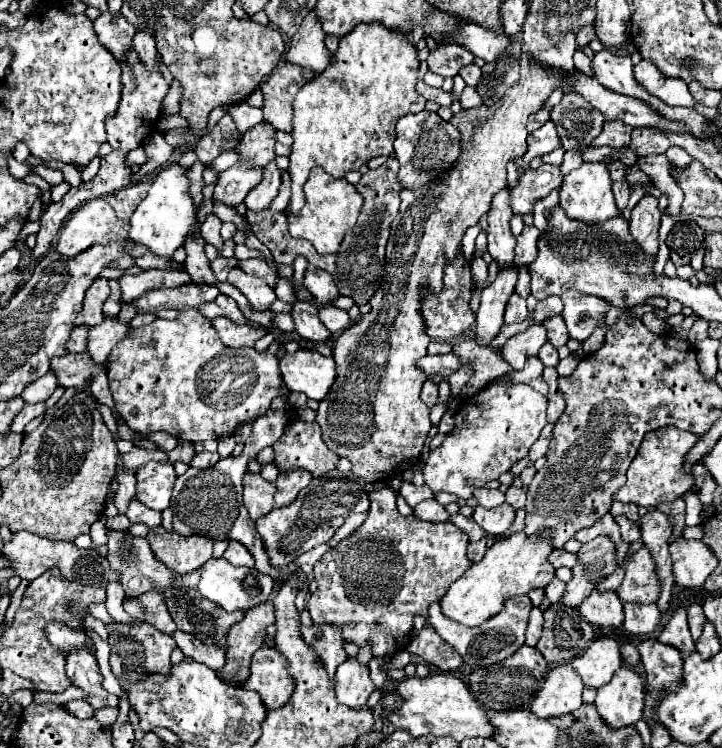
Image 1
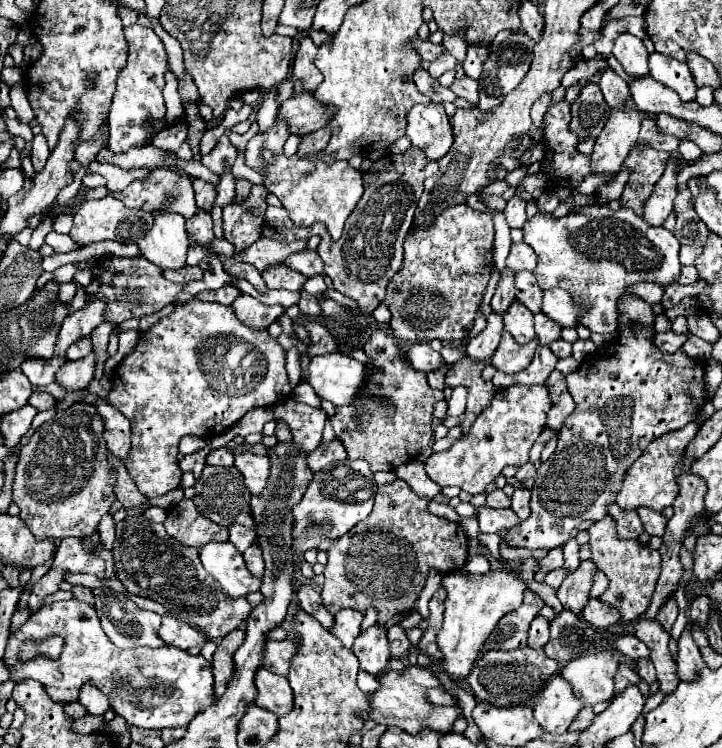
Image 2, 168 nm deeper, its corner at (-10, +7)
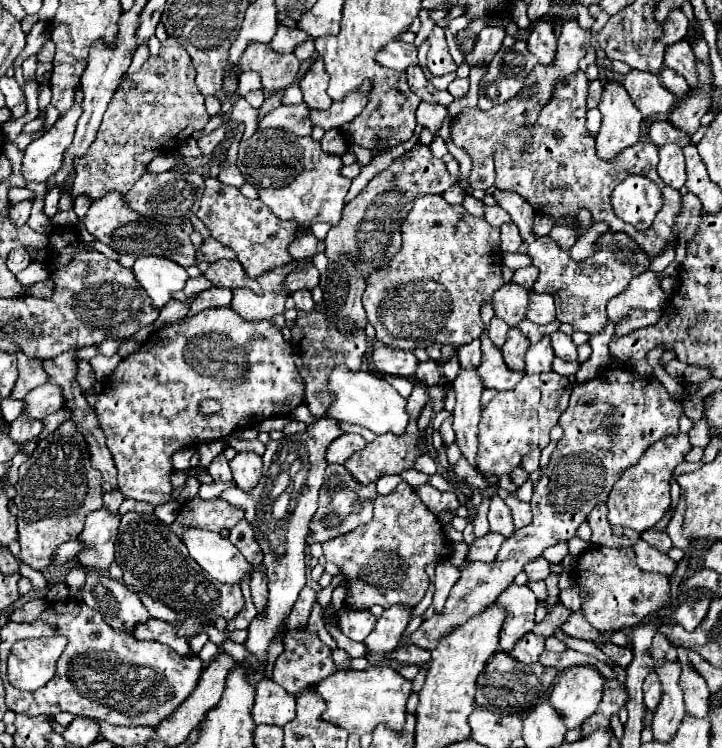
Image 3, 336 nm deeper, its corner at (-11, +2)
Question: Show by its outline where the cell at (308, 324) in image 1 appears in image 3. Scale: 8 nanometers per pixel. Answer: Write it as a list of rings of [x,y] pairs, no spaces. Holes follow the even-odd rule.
[[[296,290],[294,294],[292,294],[292,298],[294,298],[294,302],[296,302],[296,310],[298,312],[312,312],[312,308],[314,308],[314,302],[312,302],[312,294],[310,294],[310,290]]]

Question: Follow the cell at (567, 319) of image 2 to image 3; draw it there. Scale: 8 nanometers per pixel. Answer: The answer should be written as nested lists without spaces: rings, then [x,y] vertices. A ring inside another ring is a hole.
[[[536,294],[528,296],[528,320],[536,324],[550,324],[556,320],[556,310],[550,294]]]

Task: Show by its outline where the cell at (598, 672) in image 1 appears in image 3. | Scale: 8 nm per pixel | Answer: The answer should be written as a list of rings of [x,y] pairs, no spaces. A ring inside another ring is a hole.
[[[572,666],[560,672],[550,700],[568,730],[582,726],[594,714],[602,698],[602,684],[604,678],[592,666]]]

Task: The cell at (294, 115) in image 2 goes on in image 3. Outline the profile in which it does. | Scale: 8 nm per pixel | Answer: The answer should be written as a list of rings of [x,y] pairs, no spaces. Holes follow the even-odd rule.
[[[364,82],[364,86],[356,90],[356,94],[348,94],[348,98],[332,102],[330,110],[312,110],[310,112],[312,124],[330,130],[340,128],[344,122],[352,122],[352,118],[356,118],[356,114],[360,114],[360,110],[364,110],[364,106],[368,104],[368,90],[372,90],[372,86]]]

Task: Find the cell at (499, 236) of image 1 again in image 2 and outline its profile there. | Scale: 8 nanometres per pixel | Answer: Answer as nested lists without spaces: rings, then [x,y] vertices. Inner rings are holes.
[[[505,267],[501,271],[501,279],[499,279],[495,295],[491,299],[491,309],[497,313],[505,313],[513,299],[515,299],[515,273],[511,273],[511,269]]]

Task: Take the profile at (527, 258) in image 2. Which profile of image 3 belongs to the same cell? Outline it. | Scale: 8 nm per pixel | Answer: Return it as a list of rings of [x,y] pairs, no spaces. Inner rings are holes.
[[[526,266],[526,268],[518,268],[512,282],[516,282],[518,286],[524,286],[526,290],[534,288],[534,282],[538,278],[538,270],[534,266]]]

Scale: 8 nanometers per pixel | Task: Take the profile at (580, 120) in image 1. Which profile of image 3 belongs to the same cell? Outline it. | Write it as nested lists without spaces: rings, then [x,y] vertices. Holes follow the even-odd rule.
[[[594,80],[588,84],[588,108],[596,108],[602,96],[602,82]]]

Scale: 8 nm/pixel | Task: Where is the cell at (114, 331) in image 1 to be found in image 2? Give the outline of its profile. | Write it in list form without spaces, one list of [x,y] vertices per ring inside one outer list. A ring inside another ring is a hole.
[[[91,351],[87,357],[75,361],[75,363],[65,363],[59,373],[57,373],[57,381],[71,391],[83,389],[89,385],[89,381],[93,379],[95,373],[95,353]]]

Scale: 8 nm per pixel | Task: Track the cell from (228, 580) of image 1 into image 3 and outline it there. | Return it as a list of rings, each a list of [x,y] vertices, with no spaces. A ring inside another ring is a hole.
[[[190,528],[182,534],[182,542],[186,544],[190,558],[196,560],[196,564],[214,580],[234,584],[252,568],[240,550],[218,532]]]

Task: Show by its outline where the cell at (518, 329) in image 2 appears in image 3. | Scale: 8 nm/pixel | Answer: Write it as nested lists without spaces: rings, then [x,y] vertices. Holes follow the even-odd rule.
[[[518,328],[508,330],[508,340],[502,346],[502,356],[510,370],[524,372],[524,354],[526,354],[528,346],[530,346],[528,338],[524,338],[524,334]]]

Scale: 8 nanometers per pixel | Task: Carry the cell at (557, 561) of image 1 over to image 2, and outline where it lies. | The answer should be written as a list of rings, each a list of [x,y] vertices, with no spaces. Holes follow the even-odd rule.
[[[551,549],[543,559],[539,559],[539,563],[541,563],[541,569],[537,571],[535,581],[542,583],[545,575],[547,575],[549,571],[563,567],[563,563],[565,563],[565,559],[563,559],[563,549]]]

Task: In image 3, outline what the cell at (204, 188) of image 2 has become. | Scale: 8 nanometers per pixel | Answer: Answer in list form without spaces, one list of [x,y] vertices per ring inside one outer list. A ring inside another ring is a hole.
[[[206,178],[202,204],[196,216],[210,230],[212,238],[236,252],[236,260],[244,266],[248,278],[258,278],[262,272],[284,266],[292,260],[288,254],[288,245],[294,240],[299,225],[276,218],[268,210],[268,206],[264,206],[260,200],[250,200],[242,196],[240,190],[234,186],[226,186],[216,178]]]

